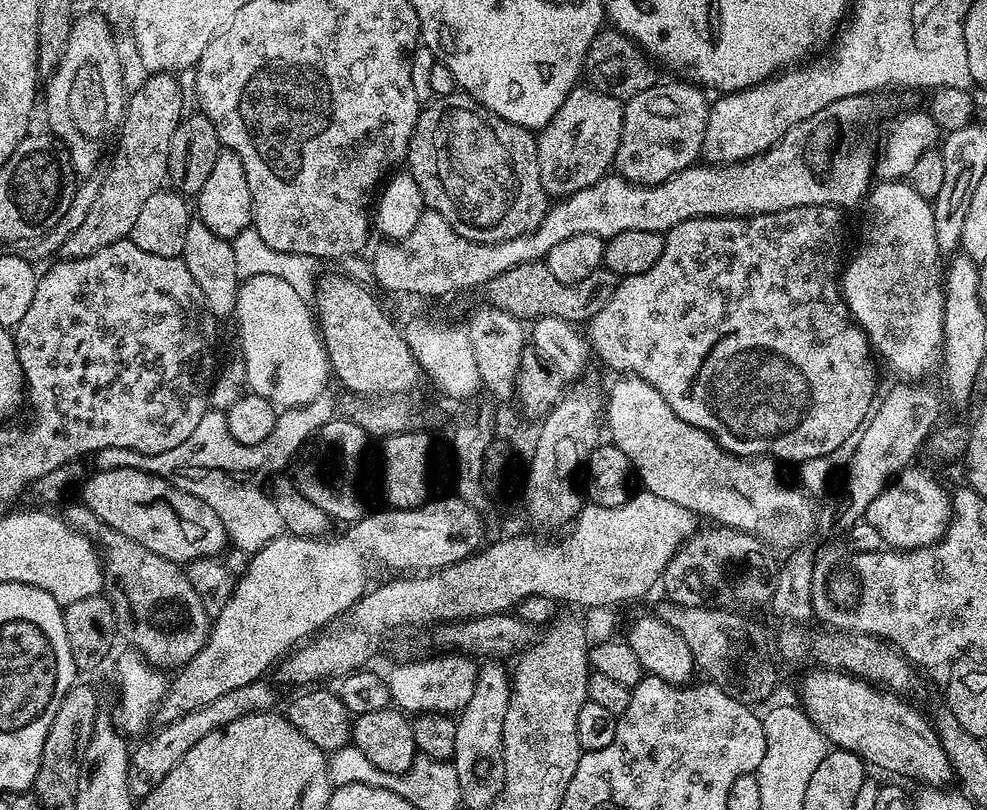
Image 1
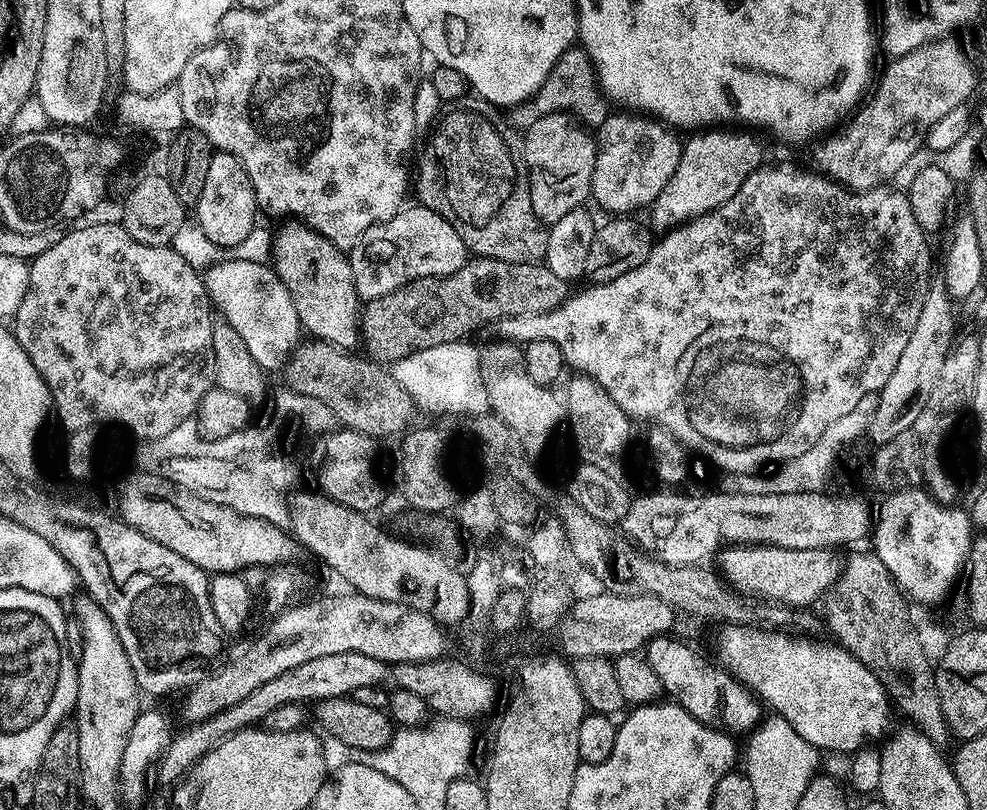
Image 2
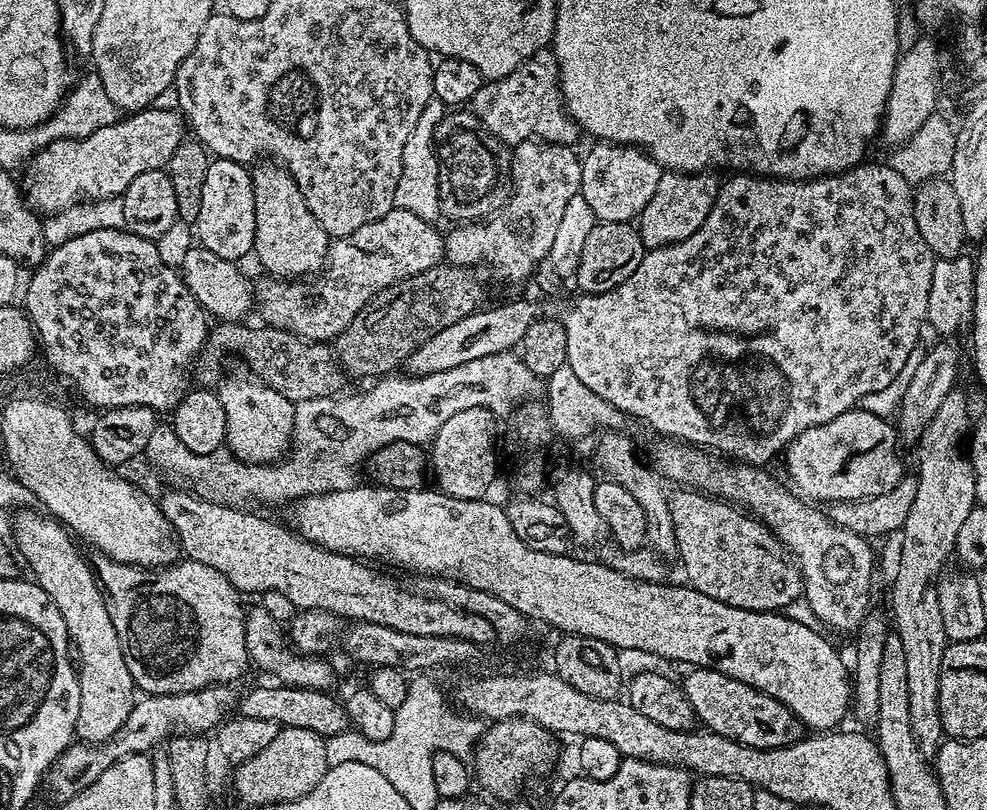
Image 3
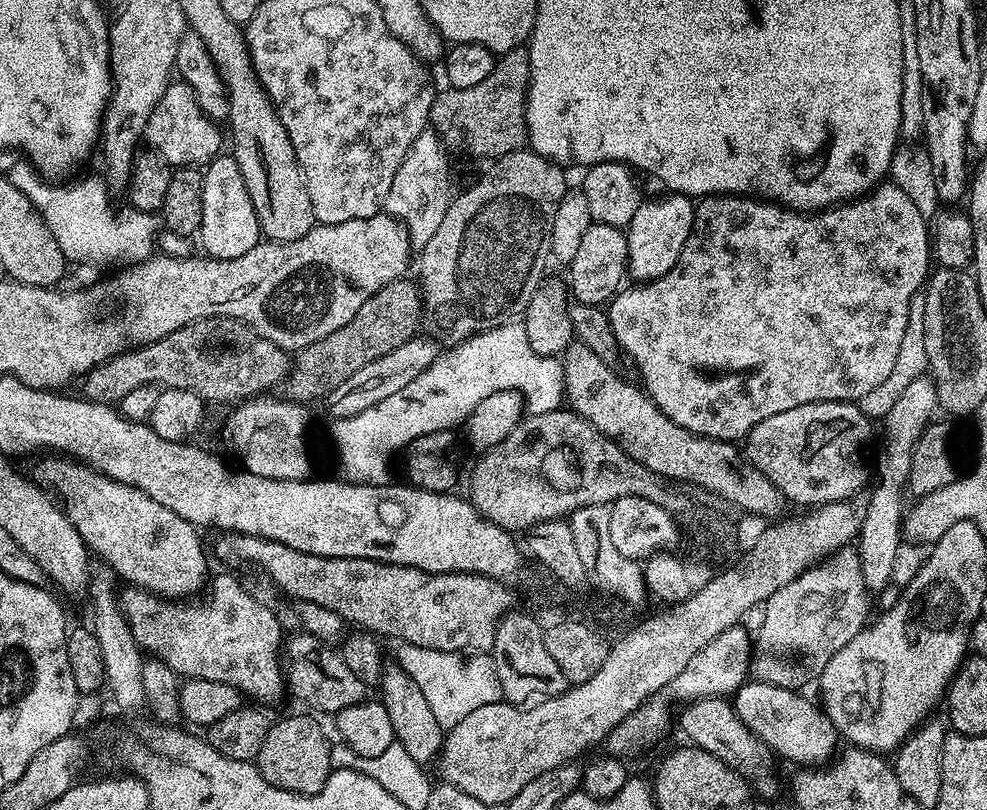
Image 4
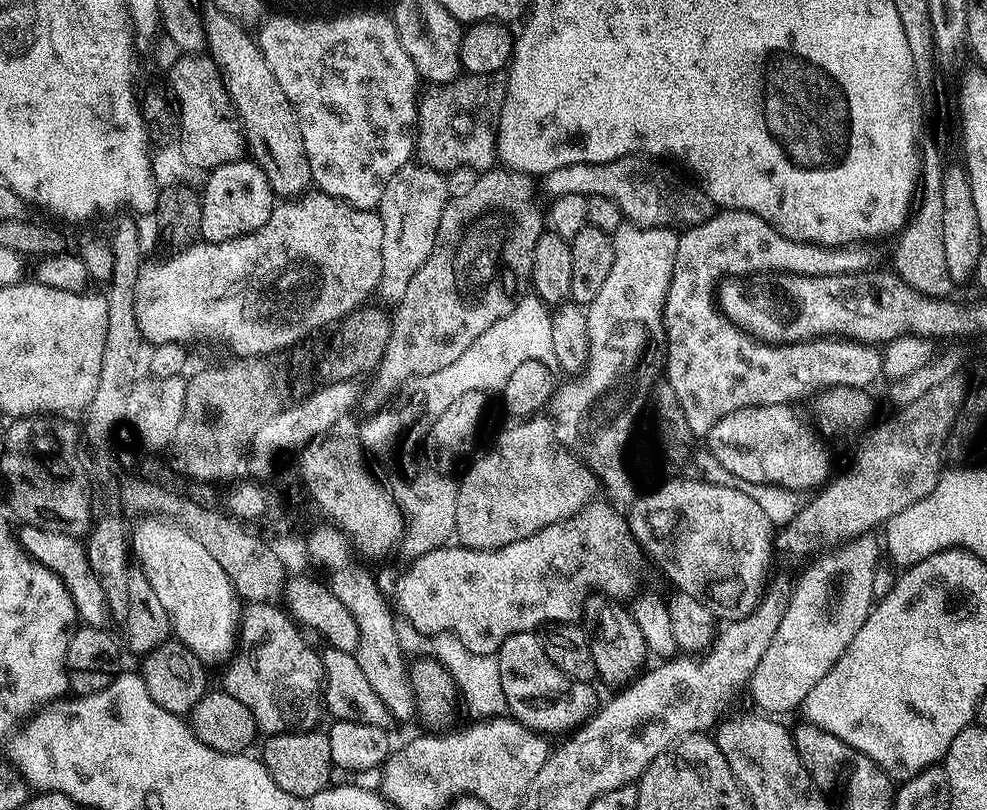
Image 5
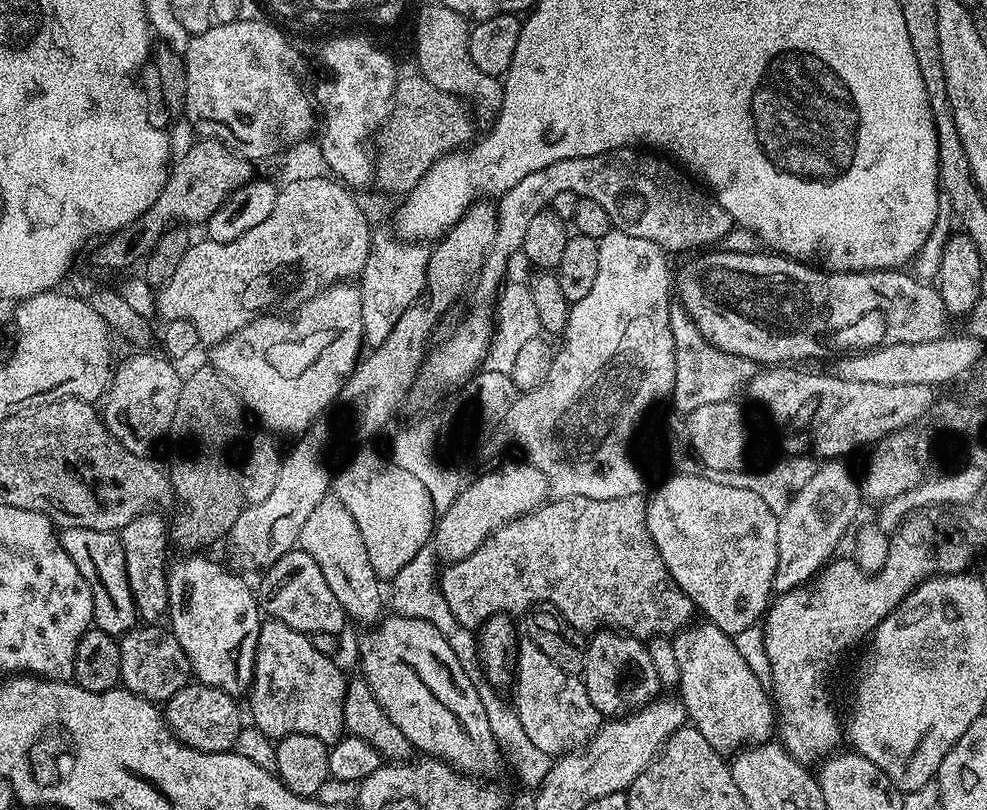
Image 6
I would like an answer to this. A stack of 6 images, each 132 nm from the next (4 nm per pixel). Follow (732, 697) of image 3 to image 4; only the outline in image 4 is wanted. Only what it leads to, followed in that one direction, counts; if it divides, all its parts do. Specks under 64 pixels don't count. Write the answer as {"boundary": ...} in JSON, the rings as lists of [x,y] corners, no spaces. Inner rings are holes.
{"boundary":[[[752,678],[734,693],[734,707],[738,718],[742,718],[744,725],[759,740],[763,741],[779,759],[781,756],[784,760],[793,760],[796,766],[824,766],[837,755],[836,740],[838,741],[838,733],[823,707],[815,699],[812,699],[813,701],[807,700],[801,692],[795,688],[770,685]]]}

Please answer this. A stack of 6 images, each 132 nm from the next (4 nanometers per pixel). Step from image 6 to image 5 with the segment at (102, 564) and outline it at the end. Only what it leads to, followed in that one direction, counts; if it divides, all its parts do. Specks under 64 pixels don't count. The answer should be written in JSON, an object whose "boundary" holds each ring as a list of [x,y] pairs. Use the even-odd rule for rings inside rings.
{"boundary":[[[21,523],[18,528],[20,545],[29,556],[42,566],[46,566],[66,586],[76,608],[76,615],[89,628],[104,628],[109,623],[110,615],[107,600],[104,597],[102,583],[91,569],[87,560],[87,550],[77,537],[62,534],[54,527],[39,528],[33,524]]]}

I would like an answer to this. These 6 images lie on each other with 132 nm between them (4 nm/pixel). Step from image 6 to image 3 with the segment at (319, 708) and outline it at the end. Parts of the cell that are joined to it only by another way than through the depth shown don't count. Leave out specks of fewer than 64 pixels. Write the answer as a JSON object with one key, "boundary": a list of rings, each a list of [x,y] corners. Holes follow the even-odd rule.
{"boundary":[[[103,554],[95,558],[94,571],[104,592],[106,610],[110,610],[110,622],[118,630],[126,666],[141,693],[166,696],[198,692],[209,684],[232,684],[250,668],[244,625],[246,608],[240,605],[241,593],[214,566],[184,558],[165,568],[147,568],[123,564]]]}

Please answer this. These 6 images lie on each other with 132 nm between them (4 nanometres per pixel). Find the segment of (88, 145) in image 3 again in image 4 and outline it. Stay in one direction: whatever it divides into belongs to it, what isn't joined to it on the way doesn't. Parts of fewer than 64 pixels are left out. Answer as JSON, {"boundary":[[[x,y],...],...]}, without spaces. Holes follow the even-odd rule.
{"boundary":[[[172,82],[166,94],[162,94],[158,106],[154,106],[154,114],[150,114],[148,125],[144,127],[143,139],[149,140],[148,144],[173,166],[204,166],[221,151],[220,132],[216,128],[219,128],[217,121],[211,120],[200,108],[191,86]]]}

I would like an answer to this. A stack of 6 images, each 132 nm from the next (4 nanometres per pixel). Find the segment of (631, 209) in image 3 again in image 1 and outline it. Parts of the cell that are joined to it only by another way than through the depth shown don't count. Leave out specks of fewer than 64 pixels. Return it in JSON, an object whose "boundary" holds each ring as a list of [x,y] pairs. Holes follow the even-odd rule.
{"boundary":[[[657,83],[623,101],[624,117],[622,118],[620,145],[616,151],[614,168],[631,184],[661,184],[666,178],[693,167],[701,159],[710,100],[709,97],[706,98],[700,93],[703,91],[695,83],[676,83],[680,84]]]}

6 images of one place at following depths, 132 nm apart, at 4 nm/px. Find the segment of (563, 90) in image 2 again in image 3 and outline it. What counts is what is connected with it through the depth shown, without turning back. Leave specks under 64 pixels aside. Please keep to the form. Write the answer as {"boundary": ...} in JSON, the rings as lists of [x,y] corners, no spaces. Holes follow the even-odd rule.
{"boundary":[[[551,47],[540,48],[530,57],[524,64],[519,64],[510,74],[506,74],[500,80],[490,80],[484,82],[476,94],[474,94],[470,103],[470,111],[480,119],[482,126],[492,136],[496,136],[506,146],[515,146],[521,144],[523,140],[547,140],[549,144],[566,144],[569,146],[575,145],[575,140],[582,136],[582,129],[572,115],[569,114],[568,109],[564,106],[564,95],[560,93],[560,71],[556,65],[556,56],[552,53]]]}

